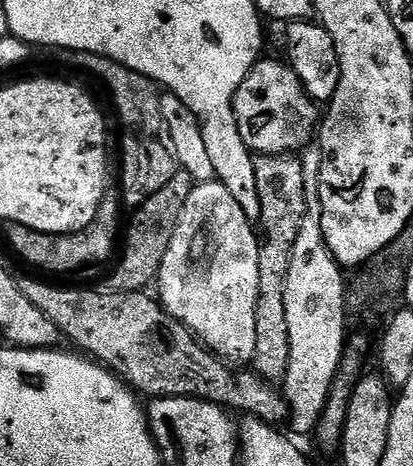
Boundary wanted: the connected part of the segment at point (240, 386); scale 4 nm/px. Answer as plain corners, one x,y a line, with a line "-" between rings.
25,278
19,280
19,289
58,326
66,339
68,336
76,344
74,347
80,353
118,374
136,393
144,392
147,398
195,396
276,426
288,419
287,401
272,381
256,376
251,370
230,372
220,357
182,322
174,320
154,295
146,296
146,291
54,288
51,284

